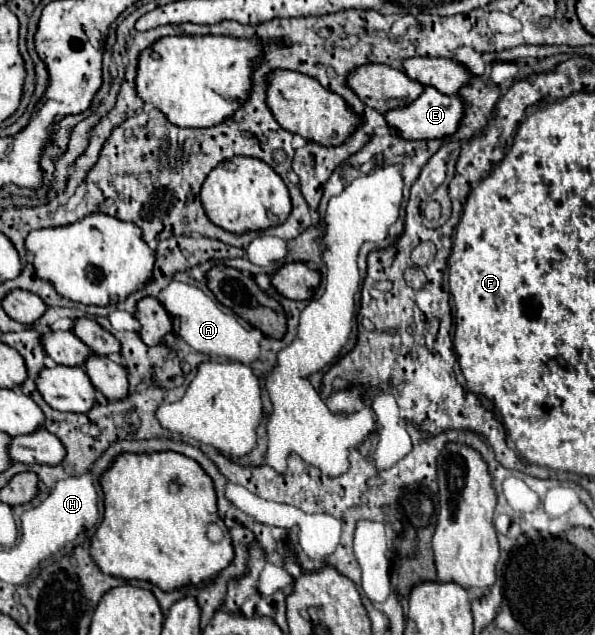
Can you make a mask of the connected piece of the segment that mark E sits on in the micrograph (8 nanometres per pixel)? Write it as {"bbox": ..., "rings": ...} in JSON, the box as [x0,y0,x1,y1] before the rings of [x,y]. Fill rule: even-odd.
{"bbox":[384,86,464,140],"rings":[[[426,86],[424,92],[414,102],[384,112],[384,120],[388,122],[390,128],[396,130],[396,134],[400,138],[432,140],[432,138],[444,138],[444,136],[454,134],[462,120],[462,114],[464,114],[464,104],[458,96],[446,96],[446,94],[440,94],[438,90]]]}

